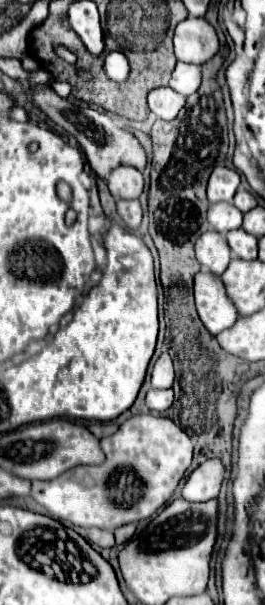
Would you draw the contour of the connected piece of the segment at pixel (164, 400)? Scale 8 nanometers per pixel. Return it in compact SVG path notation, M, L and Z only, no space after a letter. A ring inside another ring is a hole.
M150 389L146 395L146 405L152 411L166 411L174 401L172 389Z

